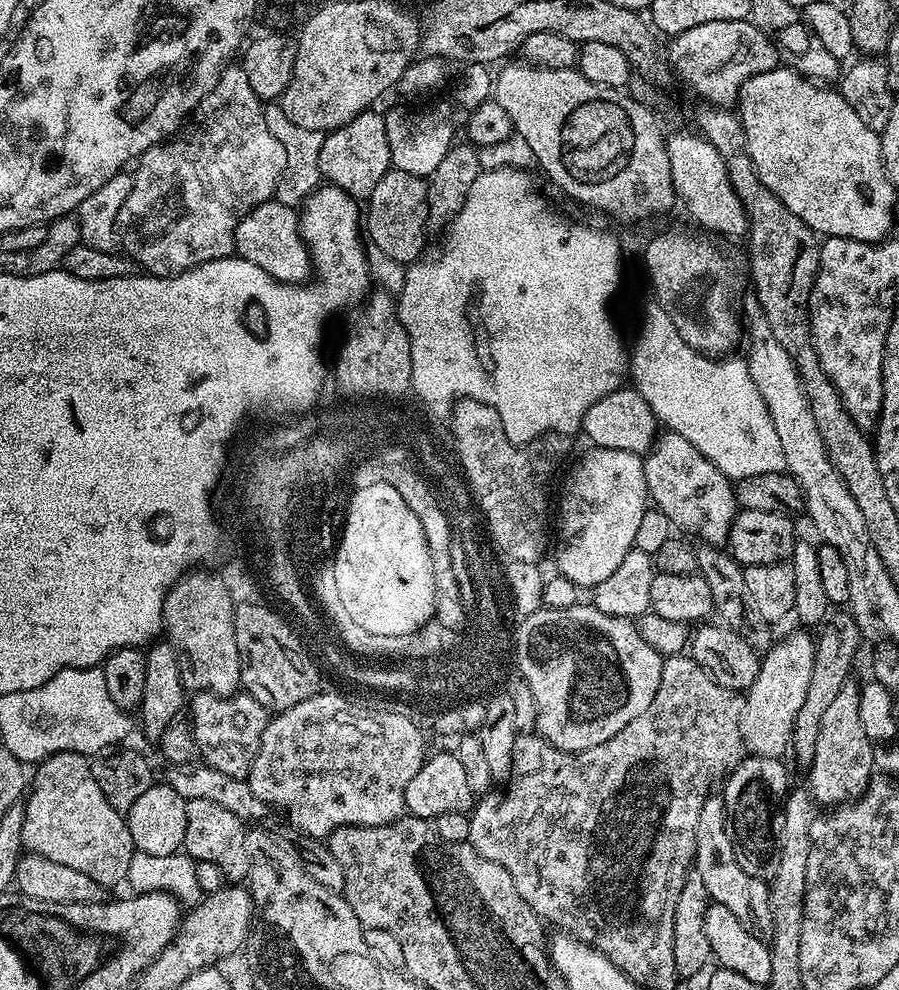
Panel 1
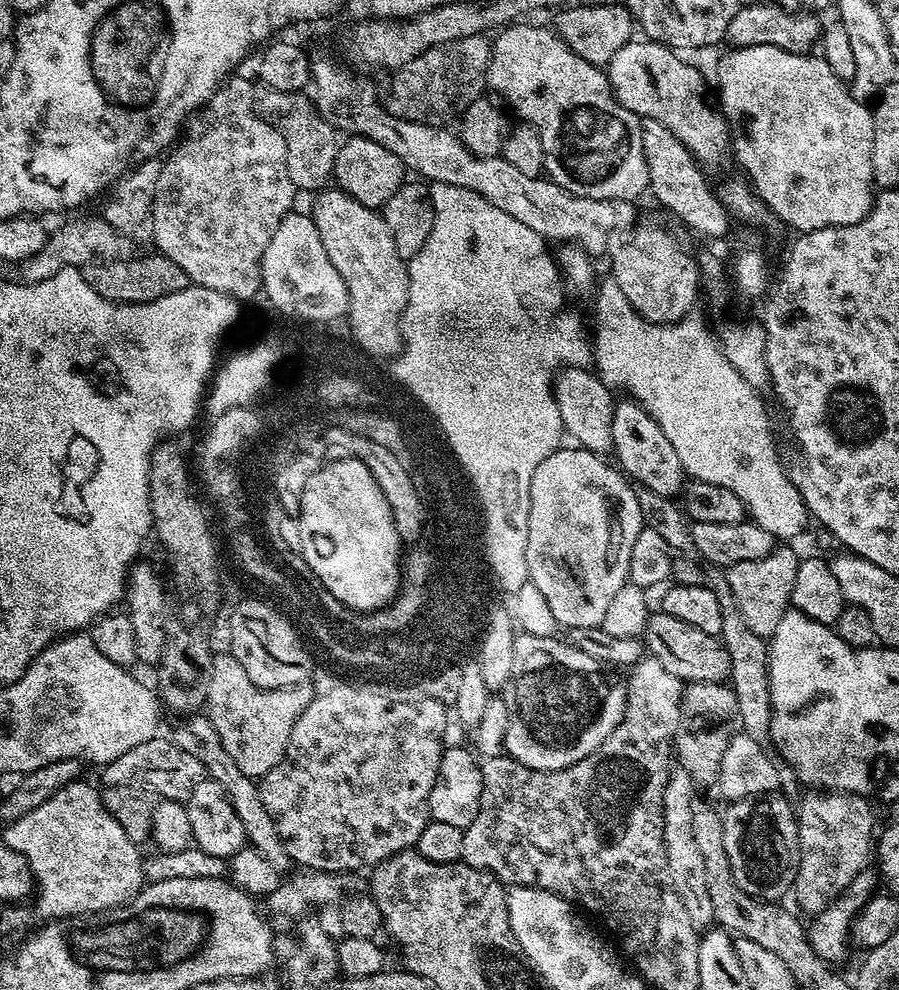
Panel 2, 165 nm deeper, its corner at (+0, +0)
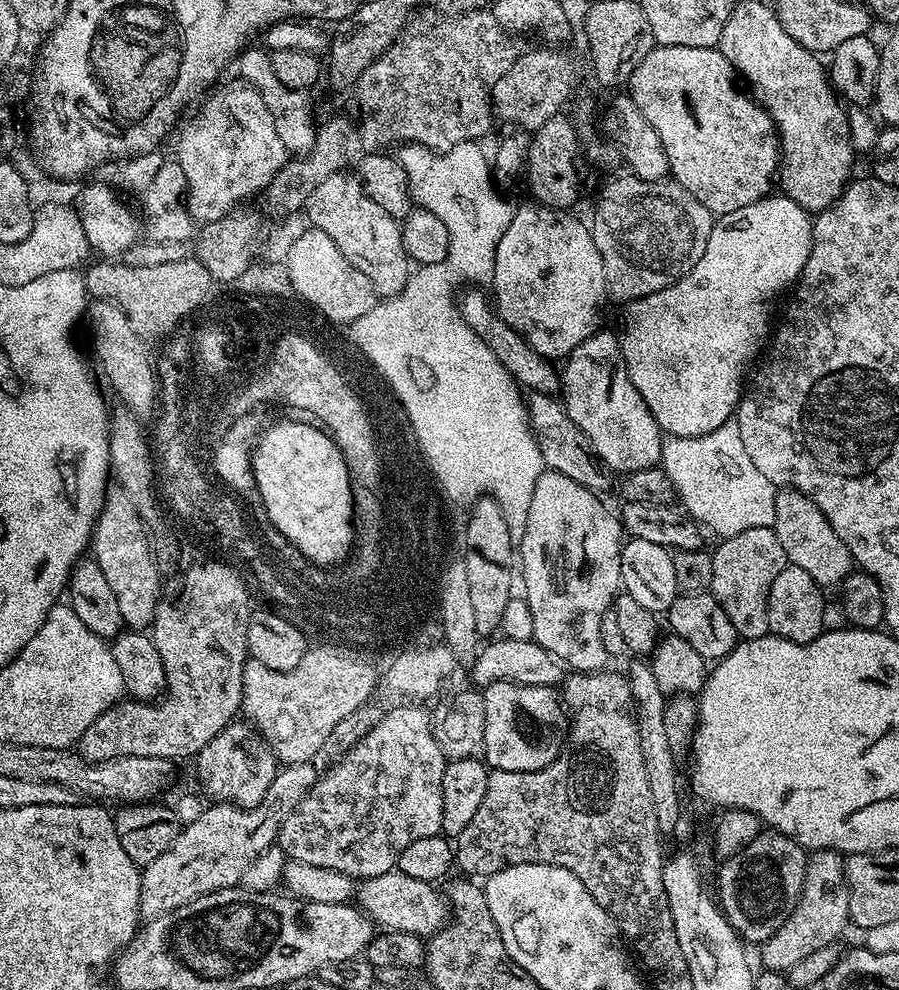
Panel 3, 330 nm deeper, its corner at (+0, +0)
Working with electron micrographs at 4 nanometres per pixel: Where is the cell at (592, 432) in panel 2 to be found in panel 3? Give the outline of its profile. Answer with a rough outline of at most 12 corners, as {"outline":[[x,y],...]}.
{"outline":[[483,296],[459,301],[464,323],[521,389],[561,391],[558,368]]}

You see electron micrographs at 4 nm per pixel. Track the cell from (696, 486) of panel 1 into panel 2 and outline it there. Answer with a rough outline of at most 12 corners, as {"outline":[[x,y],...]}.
{"outline":[[635,400],[614,407],[612,452],[629,481],[679,497],[686,473]]}

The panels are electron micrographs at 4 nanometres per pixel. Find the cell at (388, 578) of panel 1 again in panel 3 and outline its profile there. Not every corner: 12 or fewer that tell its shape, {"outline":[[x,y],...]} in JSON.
{"outline":[[289,418],[251,450],[267,523],[311,563],[357,539],[332,436]]}

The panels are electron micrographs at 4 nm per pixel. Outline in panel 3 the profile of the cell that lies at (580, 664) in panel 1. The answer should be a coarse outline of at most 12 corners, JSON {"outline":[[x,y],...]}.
{"outline":[[555,687],[483,689],[483,761],[537,772],[558,755]]}

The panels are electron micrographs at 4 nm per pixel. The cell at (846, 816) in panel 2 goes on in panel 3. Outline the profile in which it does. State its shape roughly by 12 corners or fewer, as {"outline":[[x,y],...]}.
{"outline":[[816,850],[800,901],[759,949],[787,973],[849,927],[845,857]]}

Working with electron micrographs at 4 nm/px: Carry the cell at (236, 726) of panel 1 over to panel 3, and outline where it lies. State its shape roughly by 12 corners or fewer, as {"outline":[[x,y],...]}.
{"outline":[[340,646],[294,670],[249,659],[242,716],[307,764],[378,672]]}

